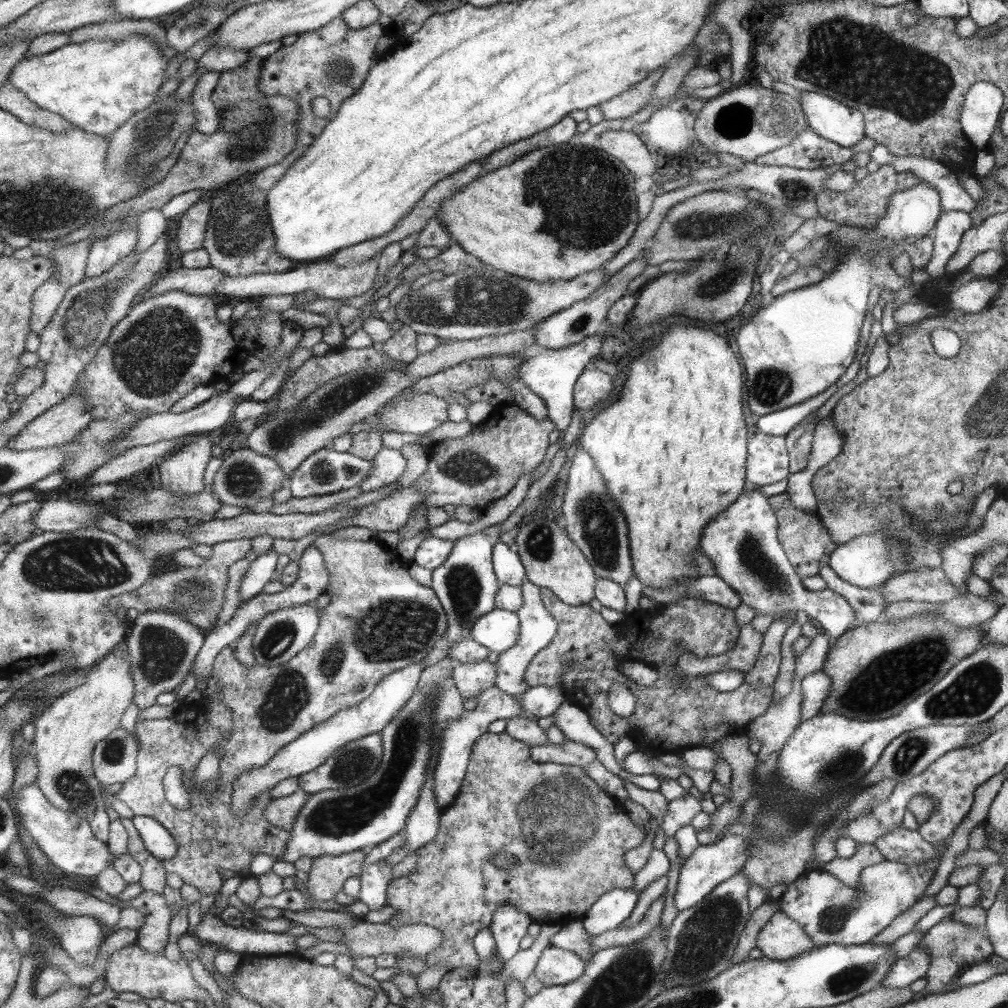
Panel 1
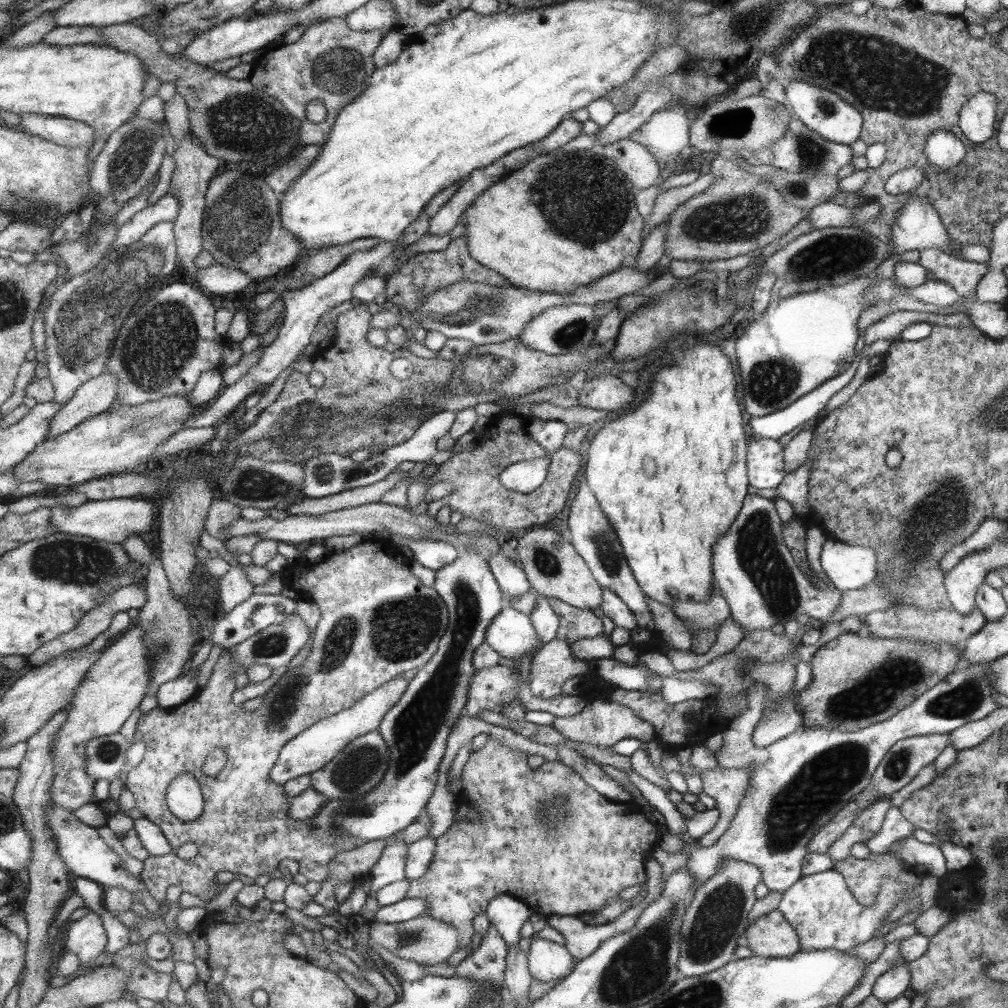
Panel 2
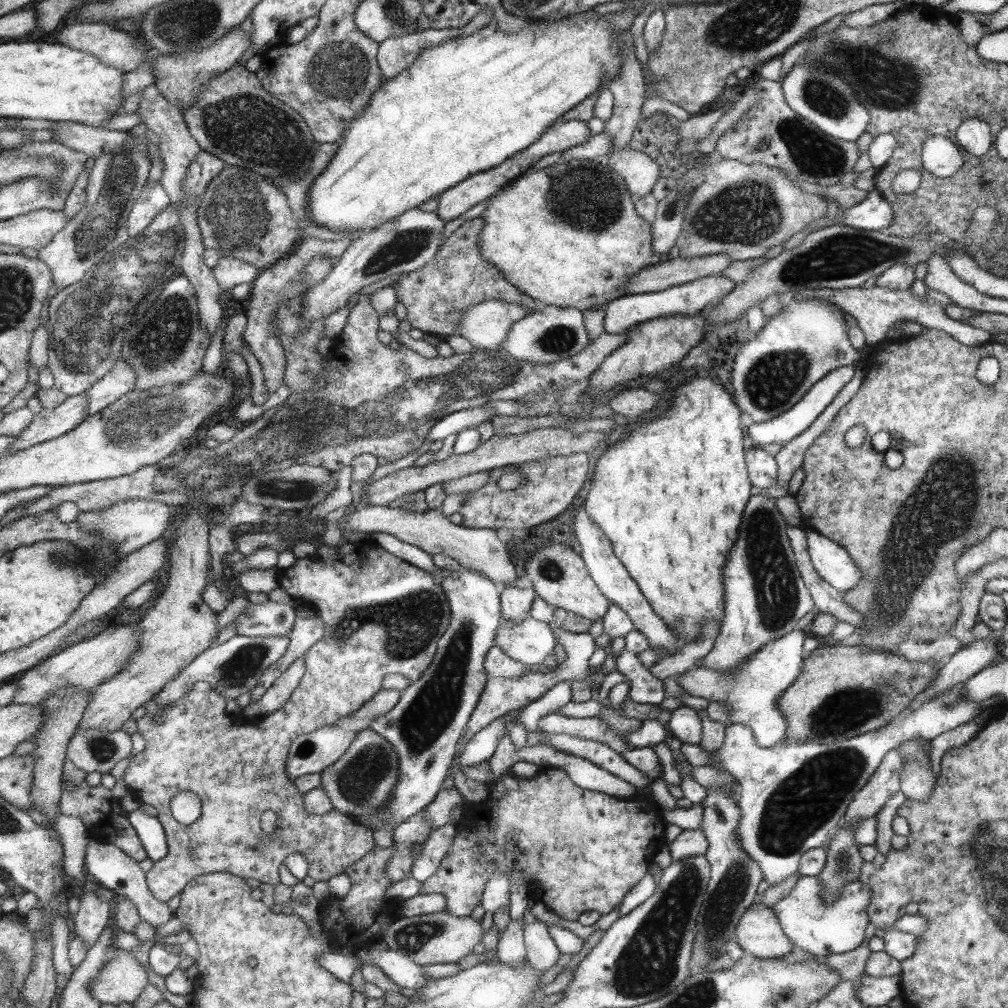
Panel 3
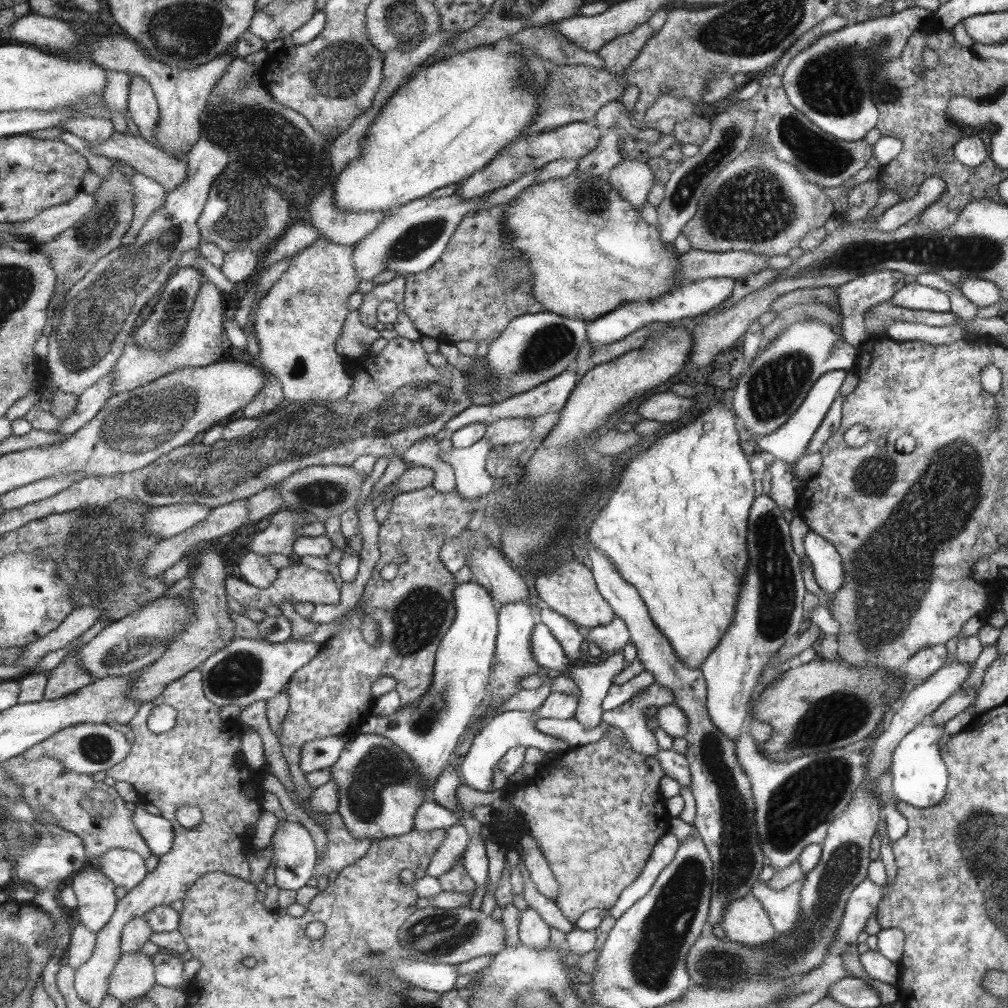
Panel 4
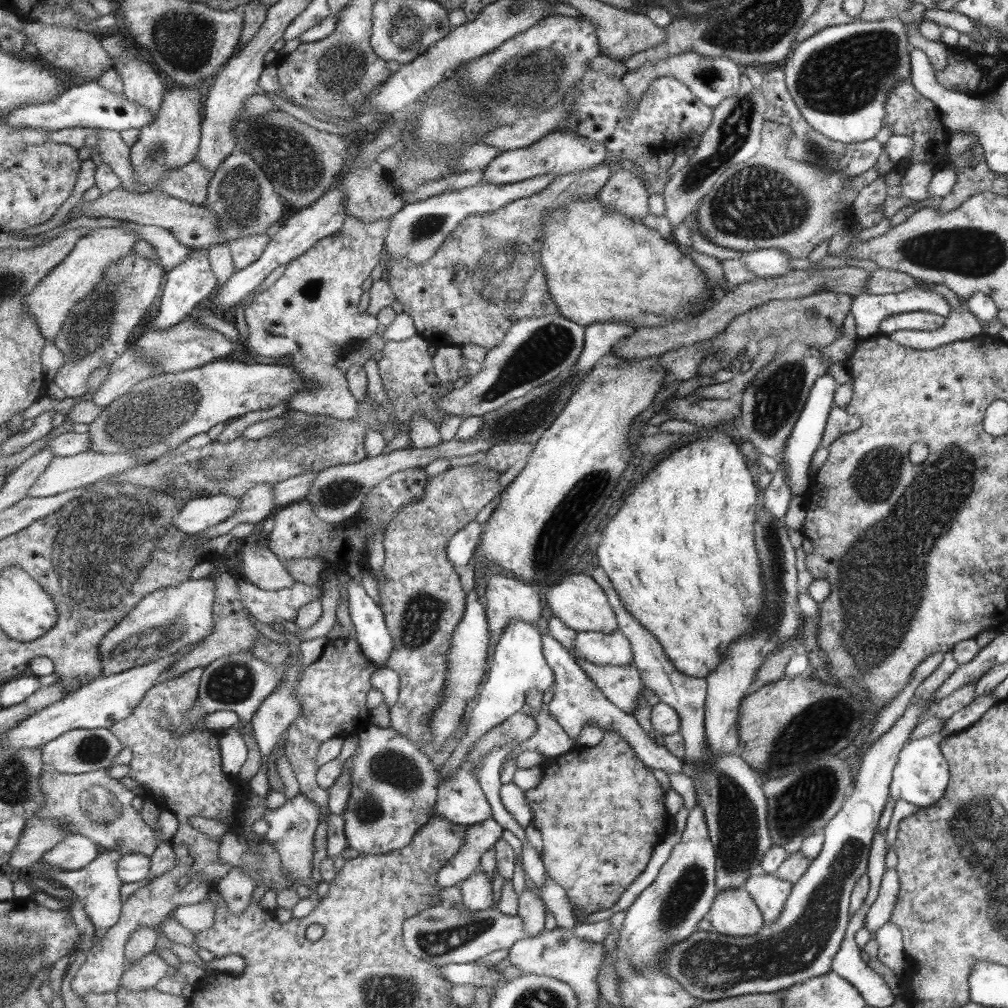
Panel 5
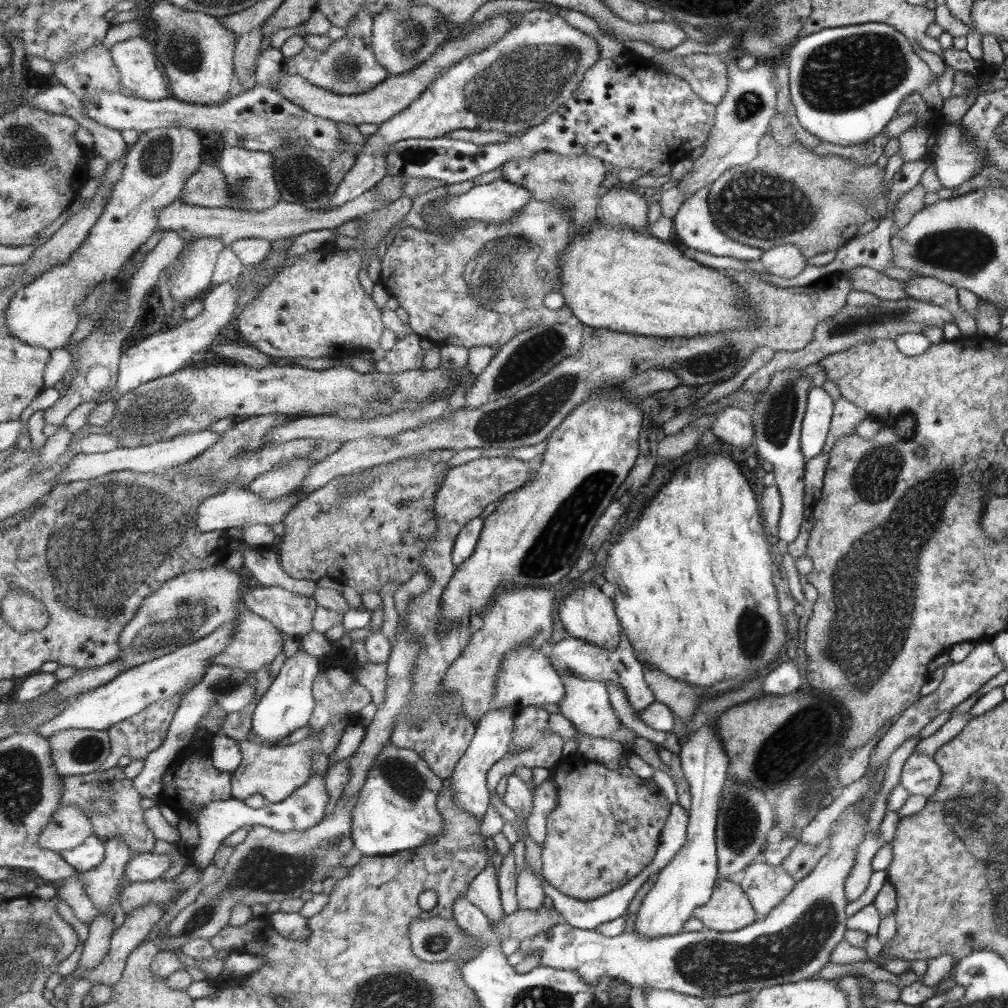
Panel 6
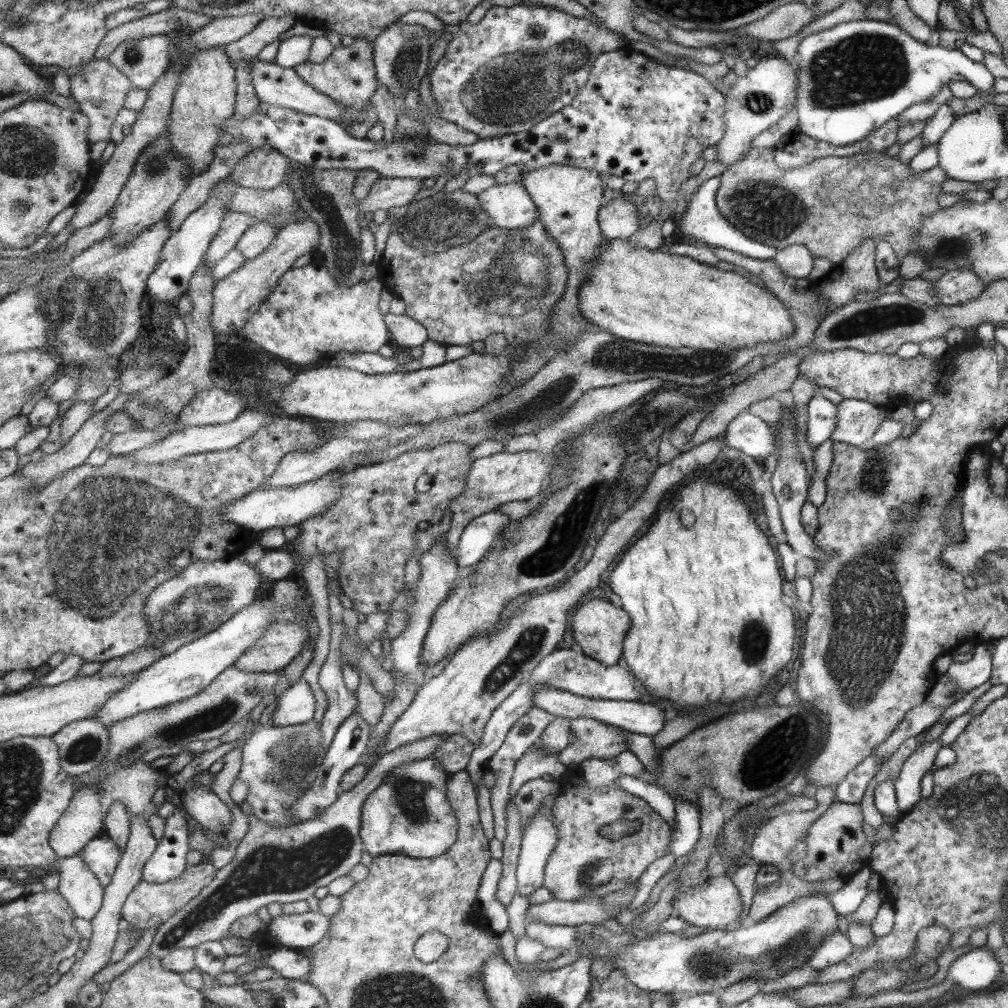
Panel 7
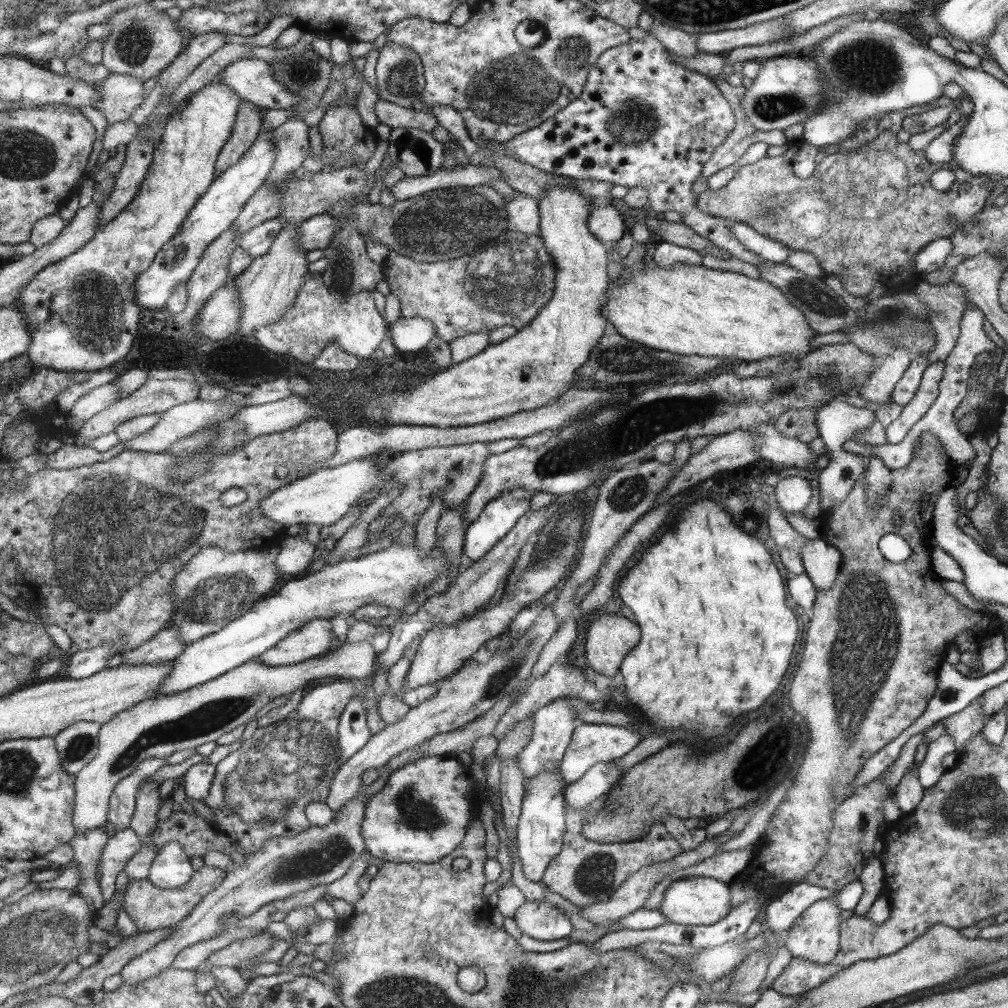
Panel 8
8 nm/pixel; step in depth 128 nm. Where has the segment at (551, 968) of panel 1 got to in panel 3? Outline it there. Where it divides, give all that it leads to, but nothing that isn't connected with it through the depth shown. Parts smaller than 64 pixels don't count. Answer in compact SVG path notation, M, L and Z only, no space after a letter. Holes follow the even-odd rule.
M541 921L526 924L522 928L526 960L536 972L544 972L556 964L560 950L556 948L548 928Z

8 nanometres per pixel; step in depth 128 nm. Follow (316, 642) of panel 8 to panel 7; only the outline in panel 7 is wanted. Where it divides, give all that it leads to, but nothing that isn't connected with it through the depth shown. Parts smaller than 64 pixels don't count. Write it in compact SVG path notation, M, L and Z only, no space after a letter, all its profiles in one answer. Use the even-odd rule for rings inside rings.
M274 620L232 666L242 671L275 673L285 668L301 652L301 646L311 644L311 640L306 627Z

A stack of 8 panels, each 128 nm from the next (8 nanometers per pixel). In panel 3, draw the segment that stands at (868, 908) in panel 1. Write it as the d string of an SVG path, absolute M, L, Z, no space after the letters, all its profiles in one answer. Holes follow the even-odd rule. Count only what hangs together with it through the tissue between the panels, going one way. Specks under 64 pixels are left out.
M799 876L793 889L773 906L774 917L778 920L783 934L803 952L817 958L839 955L861 946L863 933L869 923L867 907L872 893L866 884L850 882L843 886L838 896L824 904L821 893L821 881L817 876Z

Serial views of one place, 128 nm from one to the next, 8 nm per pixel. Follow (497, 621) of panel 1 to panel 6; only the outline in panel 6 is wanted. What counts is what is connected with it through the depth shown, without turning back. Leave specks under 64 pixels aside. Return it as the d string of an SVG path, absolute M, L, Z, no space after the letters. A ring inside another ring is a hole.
M564 672L564 674L559 674L559 676L564 684L565 694L557 706L560 714L567 718L568 722L573 724L578 730L574 736L564 739L562 756L569 756L576 752L576 738L579 735L591 735L611 739L620 742L624 748L630 750L632 742L639 739L613 716L614 711L610 707L608 692L604 684L593 680L583 680L572 674L572 672Z

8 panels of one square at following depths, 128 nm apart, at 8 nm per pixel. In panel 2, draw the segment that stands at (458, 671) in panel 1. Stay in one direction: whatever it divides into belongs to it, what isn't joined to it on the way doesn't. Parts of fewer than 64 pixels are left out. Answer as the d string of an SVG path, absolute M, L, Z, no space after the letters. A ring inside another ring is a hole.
M502 665L476 670L469 681L465 714L477 719L482 710L494 710L498 704L510 703L516 698L516 682L518 674Z

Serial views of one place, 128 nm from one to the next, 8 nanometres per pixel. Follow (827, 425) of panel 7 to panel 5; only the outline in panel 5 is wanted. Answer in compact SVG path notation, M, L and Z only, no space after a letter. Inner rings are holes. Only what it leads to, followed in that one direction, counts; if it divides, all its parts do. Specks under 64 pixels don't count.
M827 374L813 383L812 392L809 392L808 403L805 404L804 411L800 413L800 418L797 419L796 426L793 427L783 447L782 461L778 466L784 473L784 480L790 488L791 494L803 495L810 483L808 478L809 463L811 463L813 453L820 447L820 440L831 411L836 386L833 378Z

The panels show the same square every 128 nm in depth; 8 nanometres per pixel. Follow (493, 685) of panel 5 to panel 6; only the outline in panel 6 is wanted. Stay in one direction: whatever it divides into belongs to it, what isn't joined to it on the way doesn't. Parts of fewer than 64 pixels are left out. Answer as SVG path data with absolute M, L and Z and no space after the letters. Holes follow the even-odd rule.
M520 644L510 650L500 663L496 678L496 687L492 700L492 708L504 709L524 706L542 707L543 704L558 704L565 694L564 684L560 676L551 668L546 657L546 648L532 650L526 644Z

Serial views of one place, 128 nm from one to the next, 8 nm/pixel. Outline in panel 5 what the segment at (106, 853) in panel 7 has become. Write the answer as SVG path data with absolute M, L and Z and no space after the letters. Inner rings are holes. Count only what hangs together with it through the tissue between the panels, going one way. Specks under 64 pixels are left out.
M69 832L65 840L47 853L41 862L51 867L51 870L59 872L82 870L92 864L101 852L102 850L97 848L96 842L91 838Z

